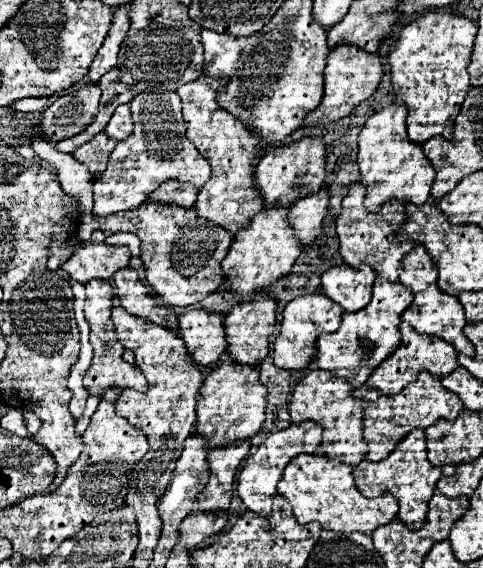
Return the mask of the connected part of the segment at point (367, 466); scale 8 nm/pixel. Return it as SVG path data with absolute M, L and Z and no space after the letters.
M415 429L409 433L407 441L401 441L395 449L395 453L391 453L387 459L373 463L373 461L361 461L355 469L353 469L353 477L357 483L357 489L365 495L365 497L379 497L383 493L391 493L397 501L399 501L399 519L411 529L417 531L423 527L425 517L427 517L427 505L429 499L435 493L435 485L441 477L445 475L453 475L455 469L451 465L443 465L443 467L433 467L427 461L427 449L425 449L425 431L423 429Z

